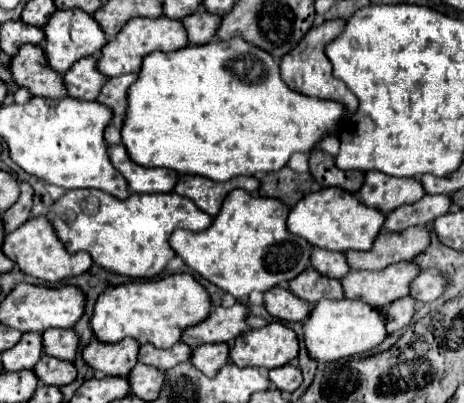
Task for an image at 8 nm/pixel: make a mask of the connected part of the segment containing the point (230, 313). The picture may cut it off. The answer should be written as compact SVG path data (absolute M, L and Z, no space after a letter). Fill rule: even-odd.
M236 302L230 308L216 306L204 322L186 328L182 340L192 348L212 342L230 342L248 330L246 320L248 320L248 306L242 302Z

